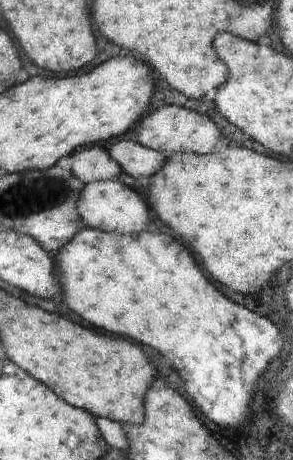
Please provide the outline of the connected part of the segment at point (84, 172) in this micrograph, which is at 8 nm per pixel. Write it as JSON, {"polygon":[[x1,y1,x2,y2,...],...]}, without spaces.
{"polygon":[[85,147,75,152,69,160,71,162,66,165,71,174,75,174,75,178,79,178,85,184,117,179,123,171,117,162,113,162,113,158,109,158,103,147]]}

